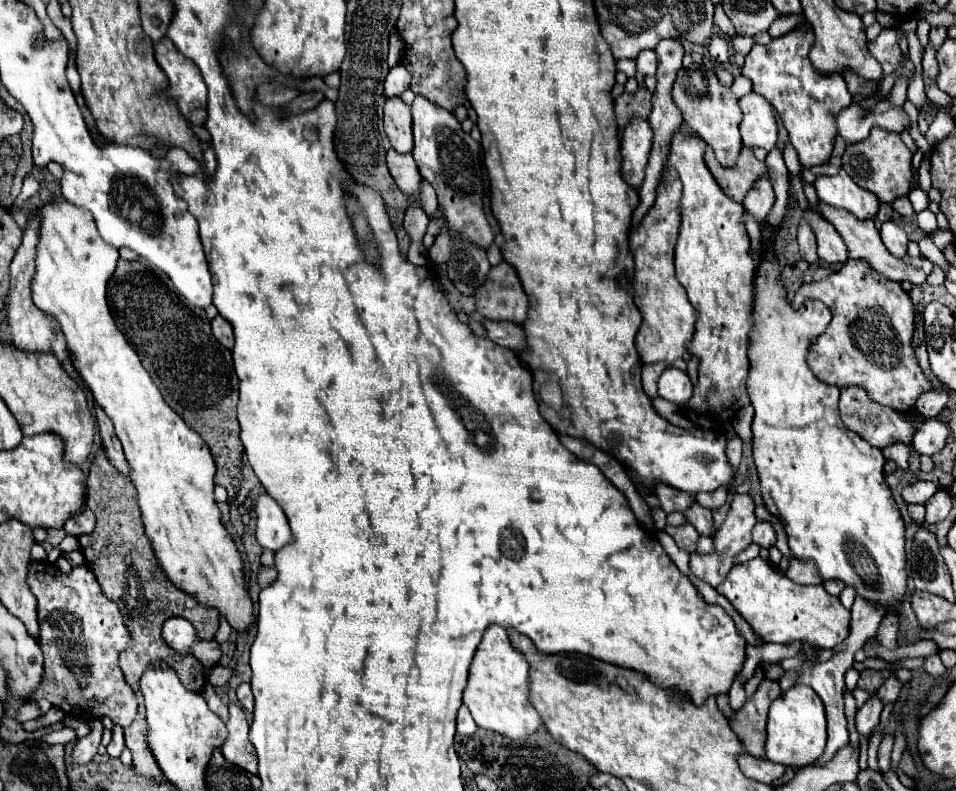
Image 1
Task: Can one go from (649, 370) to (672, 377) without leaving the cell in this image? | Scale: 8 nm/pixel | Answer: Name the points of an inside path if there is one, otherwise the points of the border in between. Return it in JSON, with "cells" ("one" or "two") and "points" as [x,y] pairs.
{"cells":"two","points":[[659,398],[659,378],[663,373],[663,370],[665,370],[665,368],[668,367]]}

